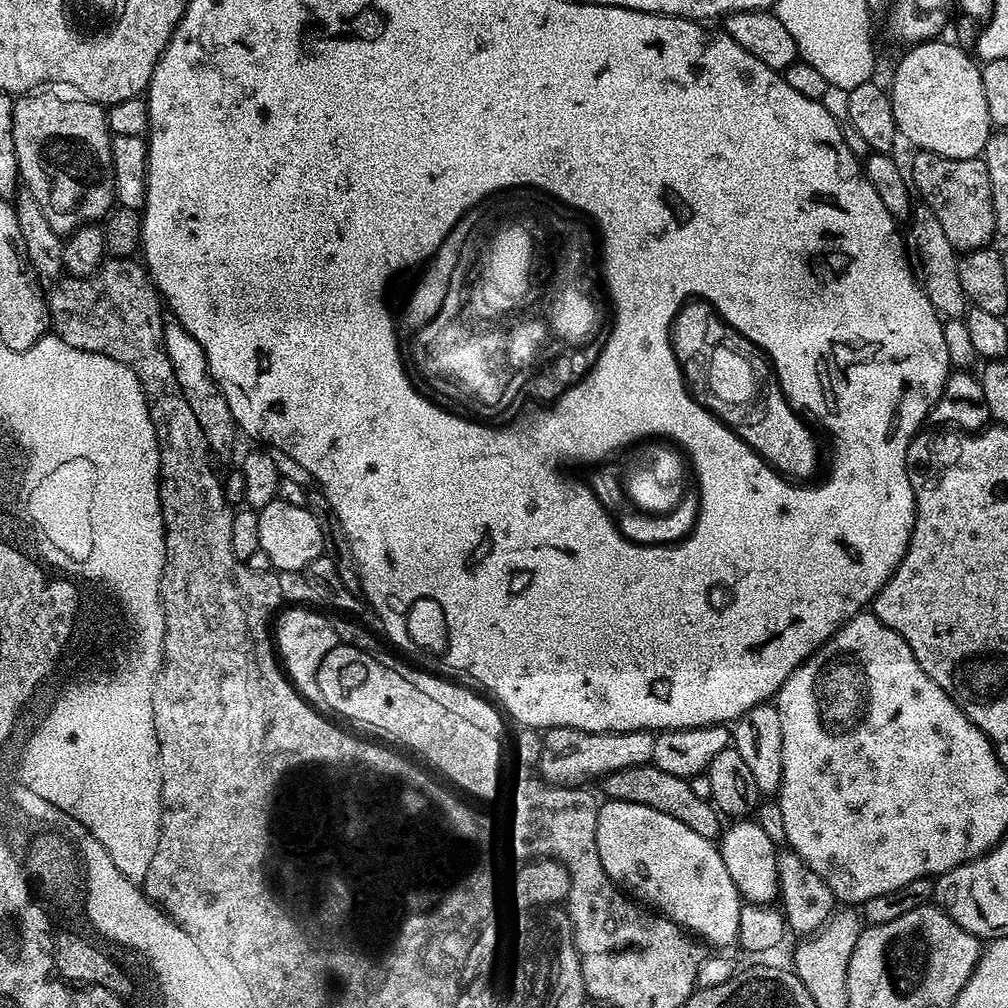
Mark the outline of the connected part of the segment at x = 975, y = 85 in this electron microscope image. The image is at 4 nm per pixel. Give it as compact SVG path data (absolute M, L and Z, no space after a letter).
M944 38L911 45L905 52L908 53L896 64L896 73L892 76L892 88L890 87L899 135L903 139L905 136L910 143L917 144L917 149L942 154L946 158L979 157L994 128L986 110L986 94L982 90L980 77L981 65L971 55L968 57L958 45L947 44Z

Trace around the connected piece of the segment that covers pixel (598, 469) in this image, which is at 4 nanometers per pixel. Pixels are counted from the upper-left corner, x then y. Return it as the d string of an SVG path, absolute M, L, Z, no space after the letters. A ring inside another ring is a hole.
M641 434L614 446L606 458L595 457L581 460L578 464L563 464L557 466L556 472L560 472L564 480L584 488L584 492L596 500L596 508L604 512L604 520L612 524L612 532L616 532L624 544L632 544L632 548L672 552L672 548L684 548L684 544L700 532L700 520L704 520L704 476L700 476L696 456L691 456L684 442L676 436ZM596 476L612 476L612 480L616 480L616 488L620 488L620 500L624 500L636 516L648 516L648 520L680 520L680 524L676 524L676 536L668 536L668 540L636 540L636 536L628 536L628 532L624 532L624 524L620 524L620 512L612 512L612 508L604 504L600 488L596 488Z

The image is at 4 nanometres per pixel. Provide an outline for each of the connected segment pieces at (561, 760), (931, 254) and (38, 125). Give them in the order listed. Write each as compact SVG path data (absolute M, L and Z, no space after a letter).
M549 728L543 733L538 772L550 784L584 786L611 772L651 764L654 735L650 732L583 732L573 728Z
M920 206L913 211L908 226L906 248L914 257L914 268L922 281L922 287L929 302L936 307L941 317L963 317L970 307L970 301L962 290L962 278L958 278L958 266L960 265L958 253L952 247L950 238L946 238L946 233L942 231L938 218L934 218L929 208Z
M24 94L12 106L12 137L19 179L23 187L42 206L46 222L55 232L71 234L86 224L96 224L116 204L114 170L112 169L112 138L105 109L91 100L62 100L58 96Z

